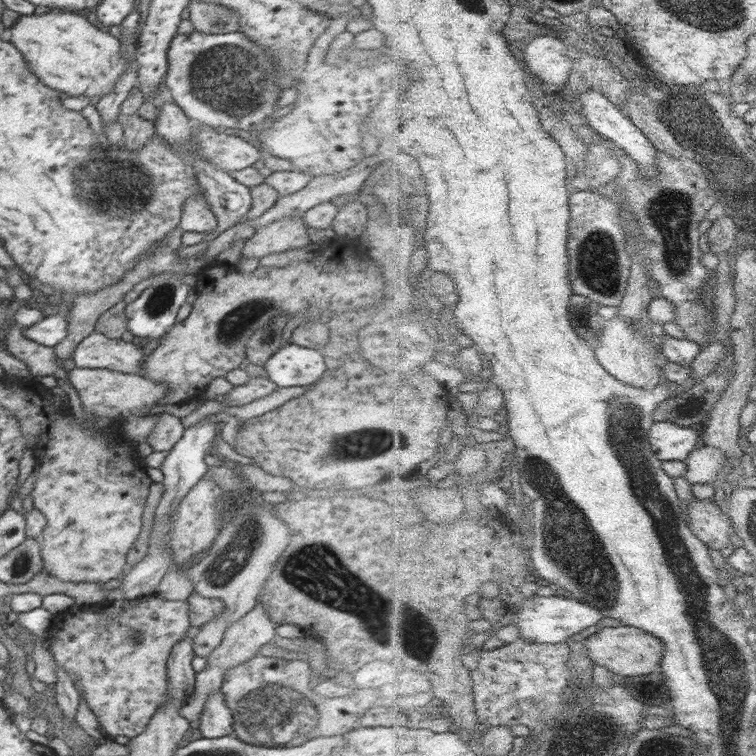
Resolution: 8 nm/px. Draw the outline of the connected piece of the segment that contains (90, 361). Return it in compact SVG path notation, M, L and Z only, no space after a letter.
M90 332L74 349L70 362L76 368L106 368L126 374L141 375L147 355L136 344L110 339L99 332Z

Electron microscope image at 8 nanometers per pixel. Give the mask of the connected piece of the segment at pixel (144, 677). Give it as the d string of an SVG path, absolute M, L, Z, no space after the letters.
M150 598L150 600L146 600L146 602L140 602L140 604L138 604L138 606L134 606L134 608L122 610L120 614L116 615L115 619L112 620L112 623L109 623L109 625L112 626L112 628L110 628L110 639L106 639L106 636L104 636L104 638L100 637L102 633L101 630L104 630L104 620L106 620L106 615L103 615L103 610L101 611L102 620L94 620L94 624L90 624L90 628L86 628L86 610L94 610L94 606L81 609L74 608L55 614L53 624L47 631L48 635L50 635L50 641L52 641L52 649L50 653L57 661L57 664L59 664L59 666L61 666L61 668L70 675L72 683L75 684L75 689L80 693L81 698L84 697L84 701L86 701L88 709L91 709L91 712L96 716L98 723L100 724L101 731L106 734L112 734L111 739L129 740L132 737L138 736L145 729L145 726L150 722L154 713L156 713L156 711L158 711L158 709L166 703L166 699L168 699L167 692L169 692L169 678L167 671L167 658L170 656L171 649L174 648L180 640L184 640L189 633L194 631L191 627L191 620L189 617L190 605L188 605L188 600L172 601L164 598Z

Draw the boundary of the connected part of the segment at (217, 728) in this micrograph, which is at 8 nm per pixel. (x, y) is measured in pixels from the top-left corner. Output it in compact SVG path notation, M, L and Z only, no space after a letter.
M221 690L210 693L199 719L199 730L202 736L206 738L233 736L233 715L233 712L227 708L224 702Z

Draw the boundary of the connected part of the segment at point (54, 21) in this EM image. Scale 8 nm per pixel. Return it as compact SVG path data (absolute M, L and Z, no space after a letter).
M49 11L43 14L20 15L16 22L9 28L10 40L21 53L28 64L28 68L38 76L46 86L58 91L64 96L88 96L102 98L110 94L116 86L116 82L124 76L129 69L127 60L123 56L120 41L103 32L96 25L77 12Z

